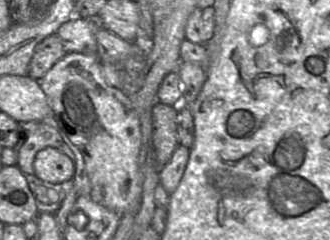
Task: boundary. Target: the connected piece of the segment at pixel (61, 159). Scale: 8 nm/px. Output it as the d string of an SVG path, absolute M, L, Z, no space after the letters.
M52 147L36 153L33 169L37 178L51 184L72 181L75 173L73 161L66 154Z

